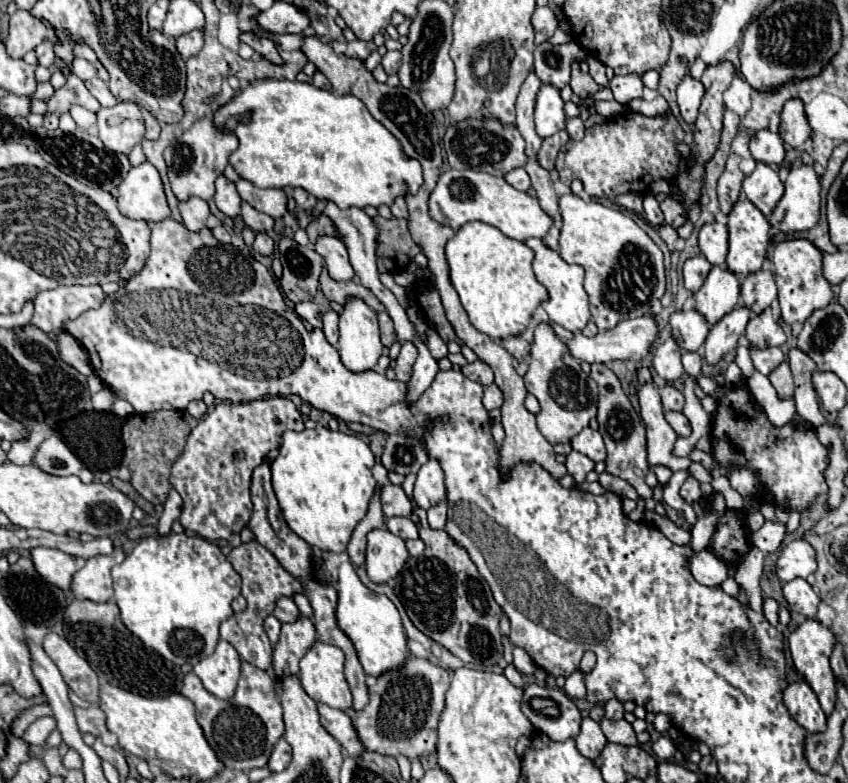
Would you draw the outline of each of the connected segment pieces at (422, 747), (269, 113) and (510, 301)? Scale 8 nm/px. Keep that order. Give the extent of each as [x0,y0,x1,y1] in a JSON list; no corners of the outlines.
[[354,656,448,758],[212,78,422,208],[446,222,548,338]]

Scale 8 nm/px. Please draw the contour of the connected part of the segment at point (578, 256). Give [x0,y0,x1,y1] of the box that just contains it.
[558,194,664,330]

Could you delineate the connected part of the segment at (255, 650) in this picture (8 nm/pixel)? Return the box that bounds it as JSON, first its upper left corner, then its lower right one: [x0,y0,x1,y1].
[220,540,304,670]

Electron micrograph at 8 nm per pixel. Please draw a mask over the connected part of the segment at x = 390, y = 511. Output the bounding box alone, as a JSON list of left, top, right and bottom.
[380,482,412,518]

